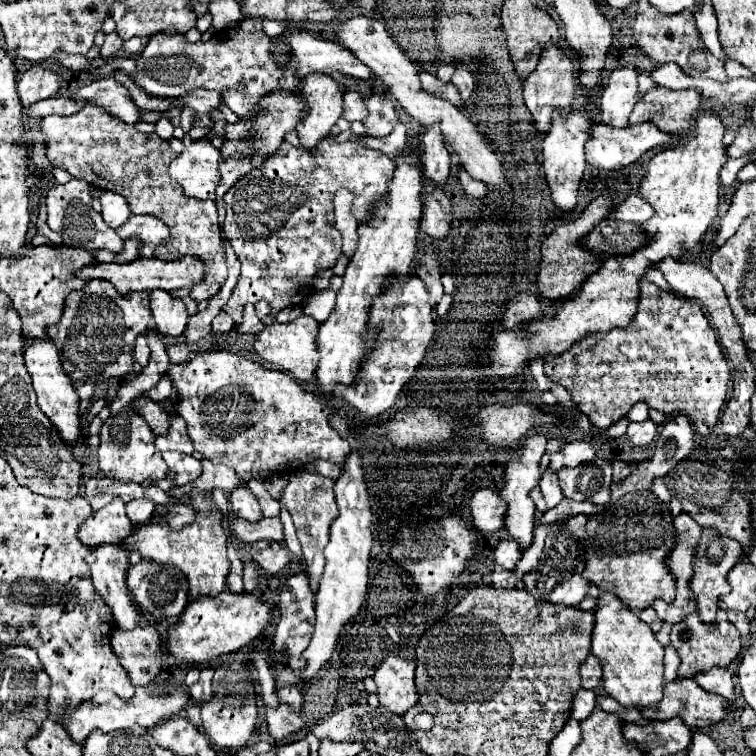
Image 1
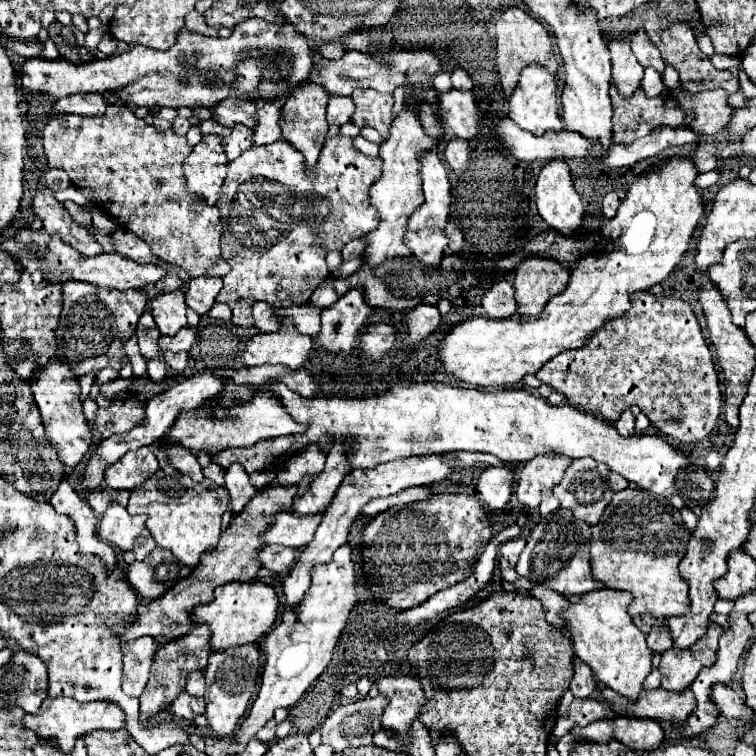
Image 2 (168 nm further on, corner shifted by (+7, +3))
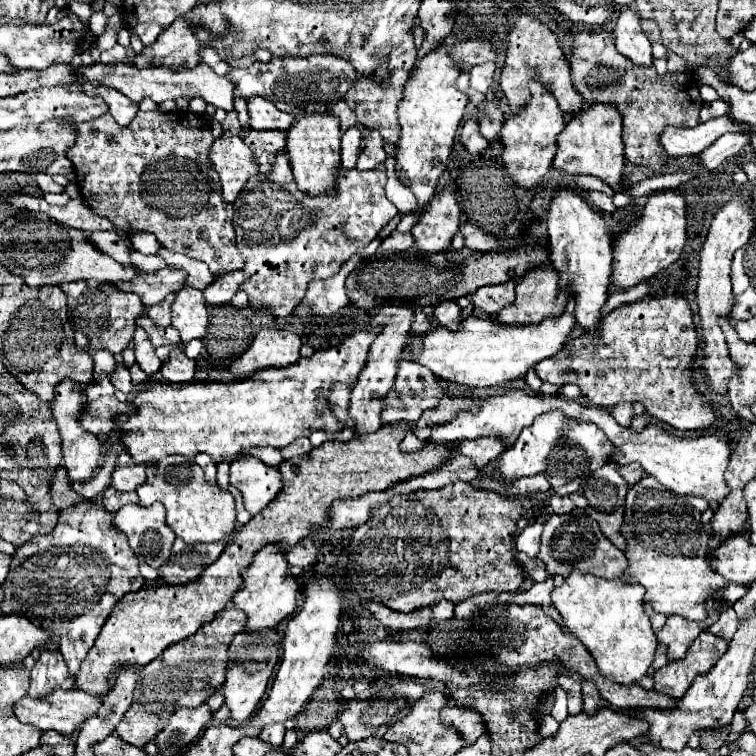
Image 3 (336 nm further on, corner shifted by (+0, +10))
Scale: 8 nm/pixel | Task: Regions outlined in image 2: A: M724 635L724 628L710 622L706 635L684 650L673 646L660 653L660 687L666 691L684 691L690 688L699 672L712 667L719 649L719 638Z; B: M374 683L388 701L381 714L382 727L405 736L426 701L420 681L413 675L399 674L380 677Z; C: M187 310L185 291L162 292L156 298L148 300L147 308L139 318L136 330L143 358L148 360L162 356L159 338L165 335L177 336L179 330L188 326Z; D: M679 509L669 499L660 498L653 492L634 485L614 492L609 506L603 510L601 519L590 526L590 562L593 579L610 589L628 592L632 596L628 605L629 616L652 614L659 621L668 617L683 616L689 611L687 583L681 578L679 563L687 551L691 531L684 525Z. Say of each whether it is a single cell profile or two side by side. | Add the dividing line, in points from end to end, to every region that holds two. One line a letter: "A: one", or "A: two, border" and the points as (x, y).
A: one
B: one
C: two, border (148, 307), (152, 314), (152, 319), (162, 335)
D: one

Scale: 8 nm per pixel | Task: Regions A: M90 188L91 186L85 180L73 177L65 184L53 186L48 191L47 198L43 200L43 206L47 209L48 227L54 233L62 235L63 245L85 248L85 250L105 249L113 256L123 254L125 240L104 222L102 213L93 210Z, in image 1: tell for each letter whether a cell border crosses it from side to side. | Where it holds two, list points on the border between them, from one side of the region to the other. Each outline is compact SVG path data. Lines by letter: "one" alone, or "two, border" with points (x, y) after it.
A: one

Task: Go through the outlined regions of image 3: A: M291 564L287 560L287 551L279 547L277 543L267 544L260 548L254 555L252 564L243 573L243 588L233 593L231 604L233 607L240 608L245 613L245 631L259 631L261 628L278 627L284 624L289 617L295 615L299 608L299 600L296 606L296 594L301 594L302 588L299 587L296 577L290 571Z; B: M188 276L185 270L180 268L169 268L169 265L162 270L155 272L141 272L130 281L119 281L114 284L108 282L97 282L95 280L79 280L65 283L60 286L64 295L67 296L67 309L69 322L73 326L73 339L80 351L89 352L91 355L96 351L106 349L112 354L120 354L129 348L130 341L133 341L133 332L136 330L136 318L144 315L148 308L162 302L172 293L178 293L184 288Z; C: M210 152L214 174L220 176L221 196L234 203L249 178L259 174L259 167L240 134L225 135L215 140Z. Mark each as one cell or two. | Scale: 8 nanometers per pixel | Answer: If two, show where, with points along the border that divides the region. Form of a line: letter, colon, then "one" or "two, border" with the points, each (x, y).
A: one
B: two, border (113, 285), (124, 291), (135, 293), (141, 303), (147, 308)
C: one

